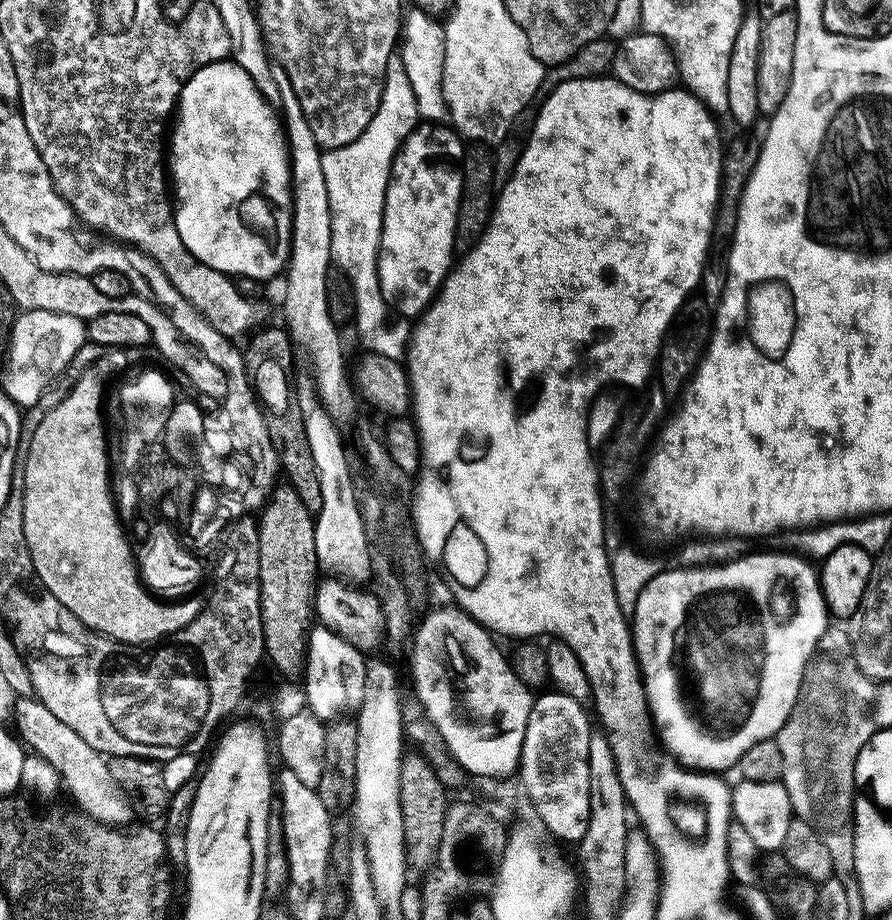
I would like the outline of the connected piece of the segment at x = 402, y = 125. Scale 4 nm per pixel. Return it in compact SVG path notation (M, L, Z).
M393 58L388 62L388 73L384 79L382 98L378 102L378 110L374 118L370 118L370 126L358 134L358 142L350 142L346 146L338 146L338 154L332 158L328 151L322 155L322 168L392 168L401 144L417 127L420 118L415 104L415 96L404 74L402 61Z

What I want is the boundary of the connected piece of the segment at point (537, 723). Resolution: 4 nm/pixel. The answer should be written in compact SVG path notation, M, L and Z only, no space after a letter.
M549 690L532 702L524 741L520 747L518 776L524 779L523 791L534 802L542 822L561 841L579 842L586 834L590 802L590 738L594 731L588 725L585 705L565 692Z

